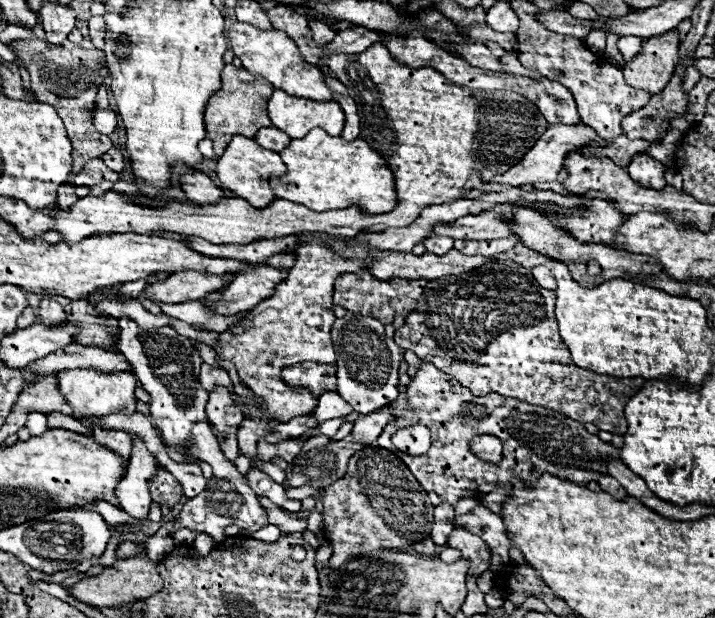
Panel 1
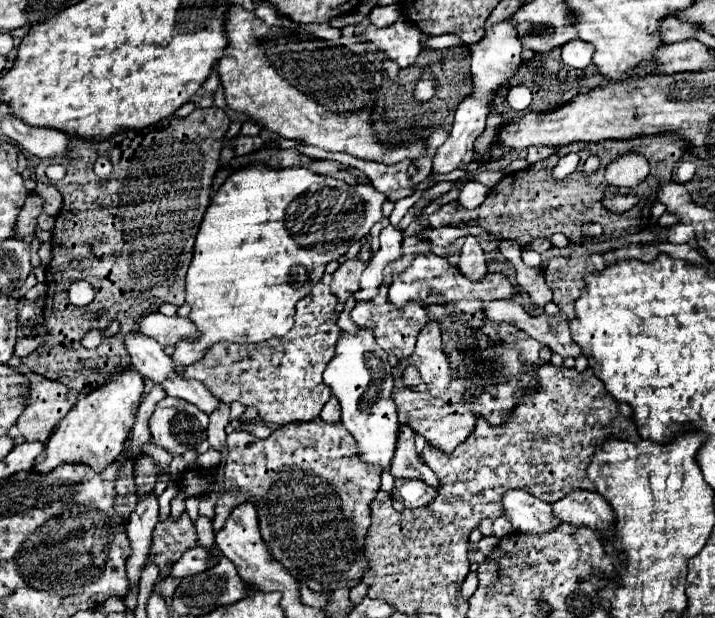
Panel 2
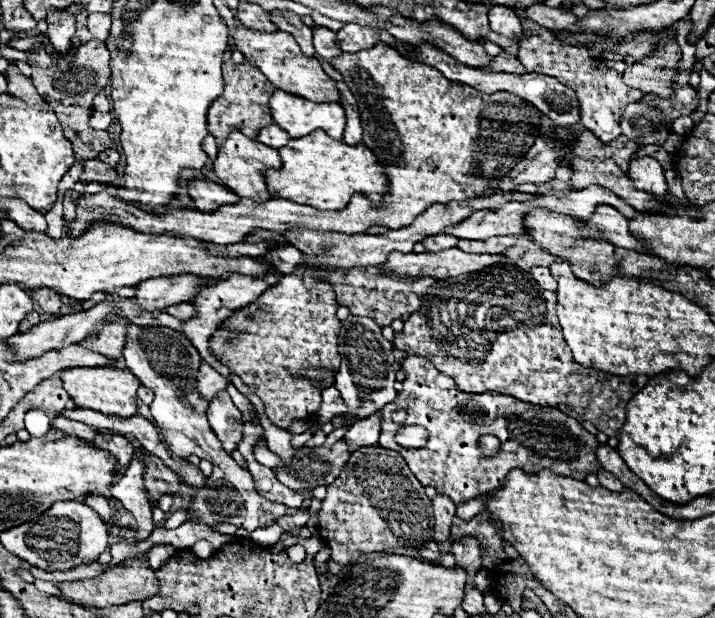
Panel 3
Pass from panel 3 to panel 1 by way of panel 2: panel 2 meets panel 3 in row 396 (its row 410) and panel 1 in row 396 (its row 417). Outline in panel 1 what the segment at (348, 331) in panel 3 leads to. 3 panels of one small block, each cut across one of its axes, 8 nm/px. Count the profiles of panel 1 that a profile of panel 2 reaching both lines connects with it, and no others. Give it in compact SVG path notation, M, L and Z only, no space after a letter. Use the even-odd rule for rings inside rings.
M348 312L344 318L336 320L332 344L338 354L338 392L360 416L380 410L398 398L398 364L402 362L404 350L396 346L392 338L384 336L384 324L370 316Z

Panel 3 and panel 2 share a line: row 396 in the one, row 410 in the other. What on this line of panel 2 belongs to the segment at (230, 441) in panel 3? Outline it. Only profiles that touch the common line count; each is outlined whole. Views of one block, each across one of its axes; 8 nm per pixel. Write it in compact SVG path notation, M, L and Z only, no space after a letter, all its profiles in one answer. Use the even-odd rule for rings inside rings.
M220 404L216 408L216 412L210 414L210 424L208 424L208 442L210 448L222 450L224 442L226 442L226 426L230 424L230 406L228 404Z

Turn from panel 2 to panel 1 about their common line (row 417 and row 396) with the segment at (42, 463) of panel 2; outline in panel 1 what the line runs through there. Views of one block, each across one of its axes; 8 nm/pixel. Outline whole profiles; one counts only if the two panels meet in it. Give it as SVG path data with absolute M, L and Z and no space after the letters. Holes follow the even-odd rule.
M64 370L58 374L58 384L62 396L72 406L74 416L108 416L108 414L124 414L132 416L136 412L136 376L130 372L106 374L98 370Z

